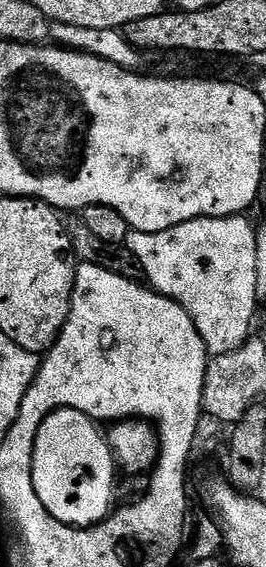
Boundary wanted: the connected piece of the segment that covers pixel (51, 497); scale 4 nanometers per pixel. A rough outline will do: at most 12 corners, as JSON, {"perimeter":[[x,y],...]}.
{"perimeter":[[95,419],[40,424],[33,487],[66,526],[112,512],[118,468]]}

